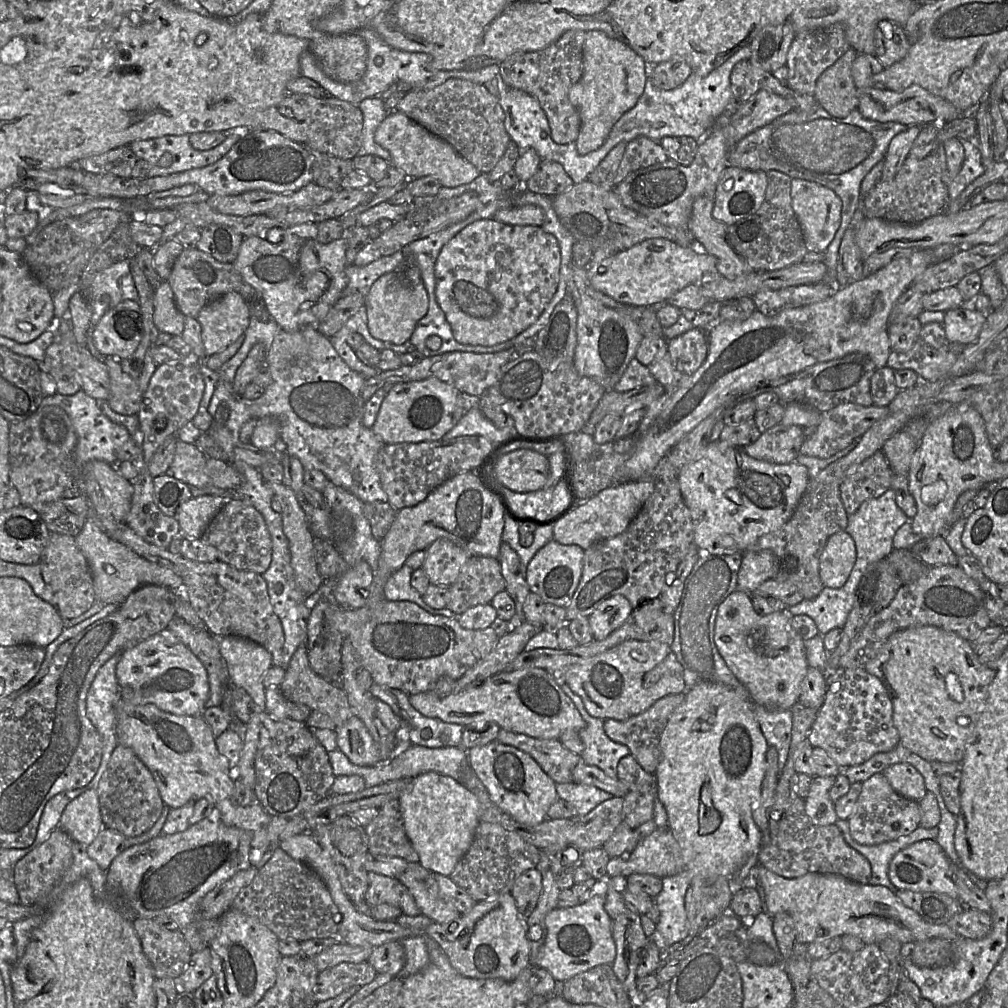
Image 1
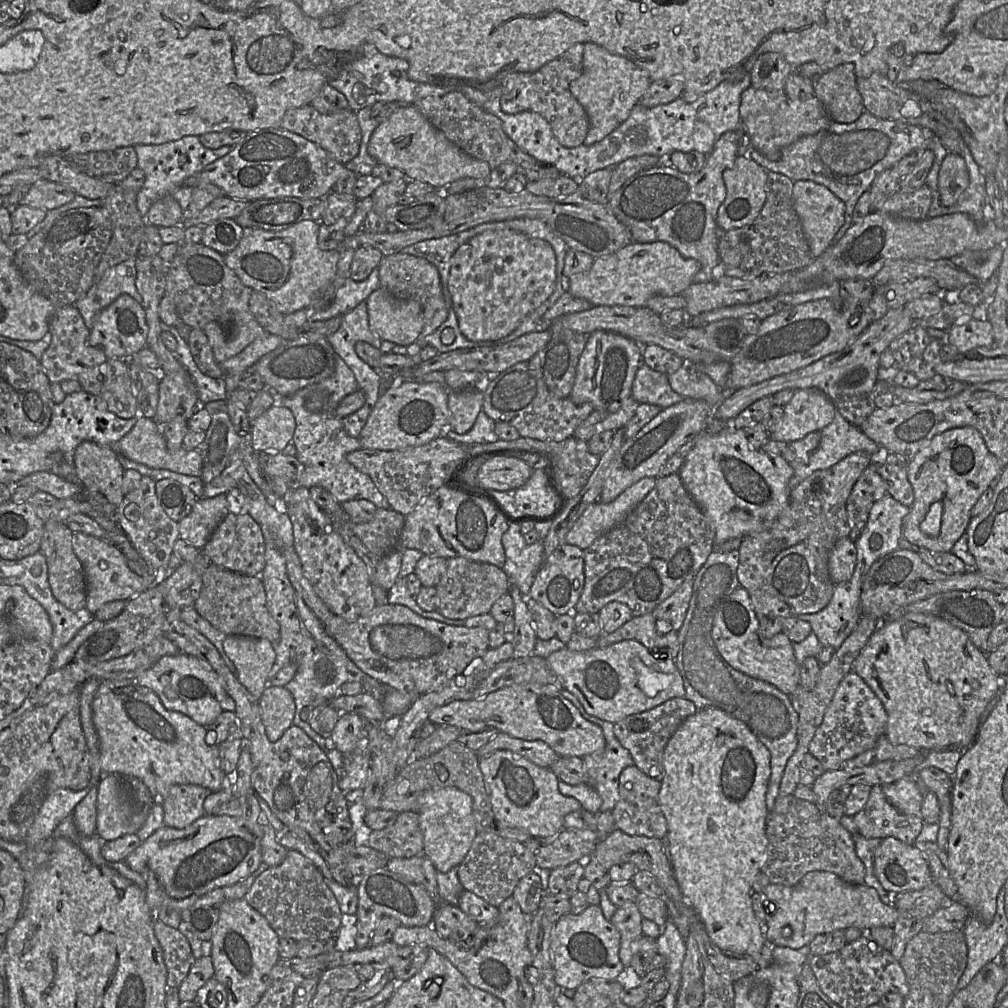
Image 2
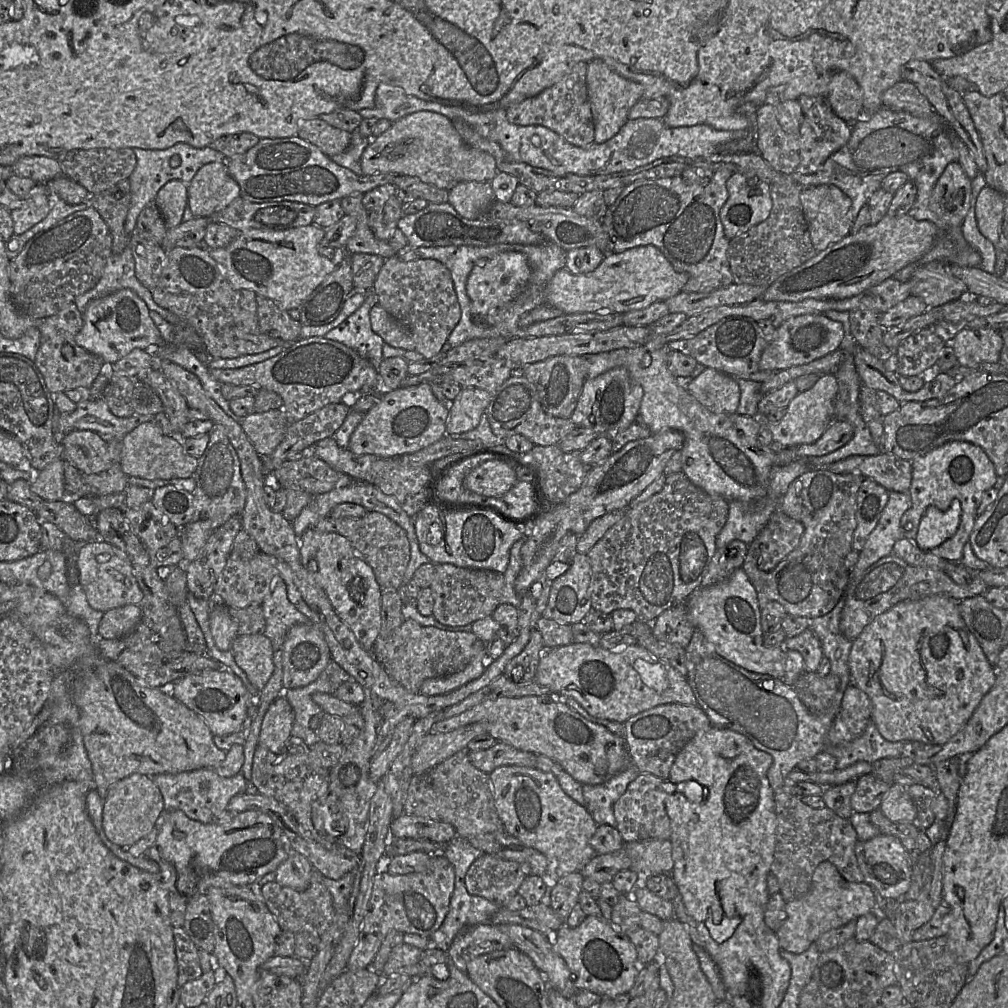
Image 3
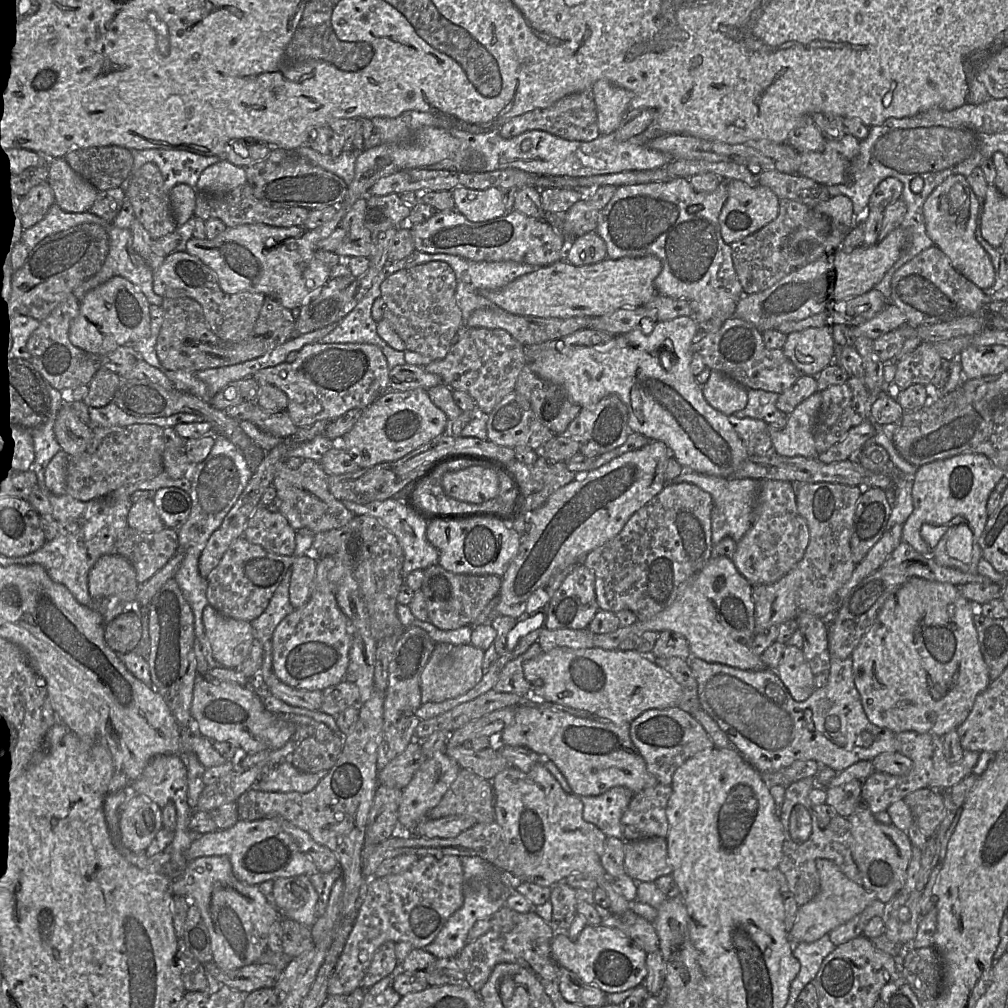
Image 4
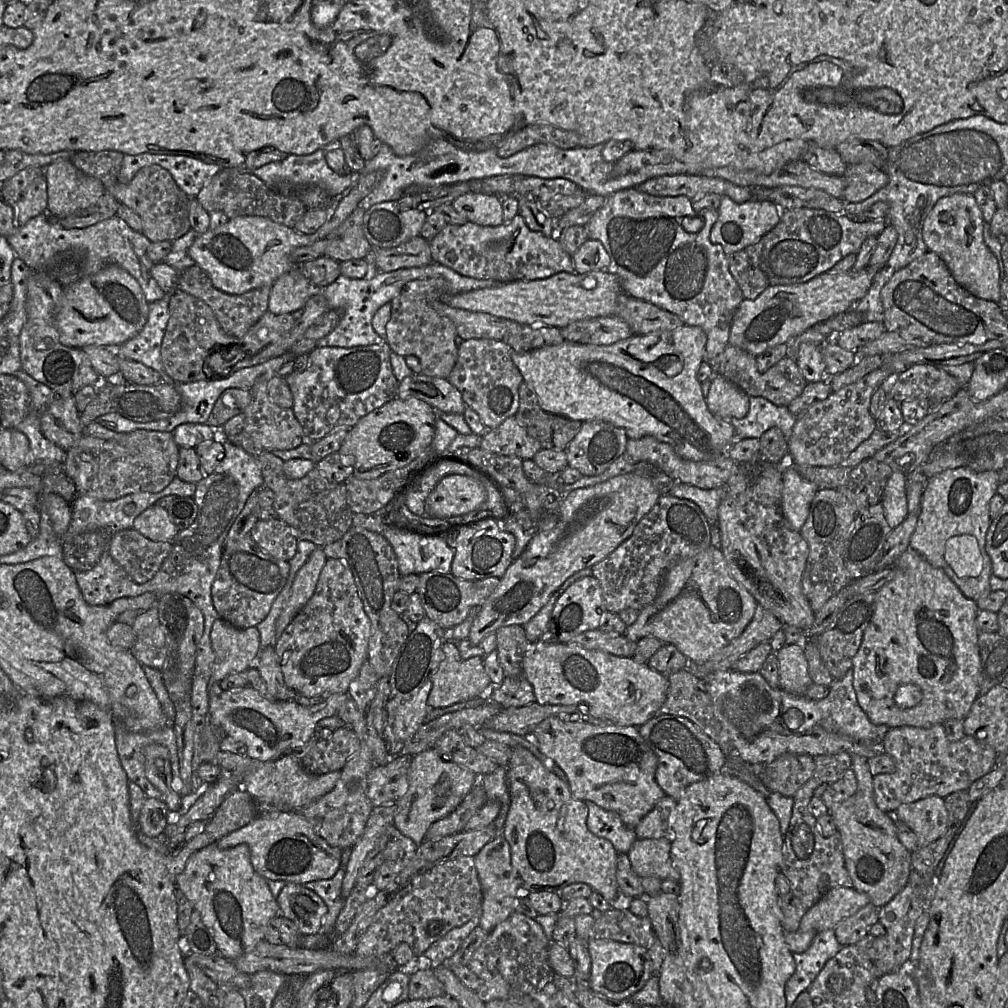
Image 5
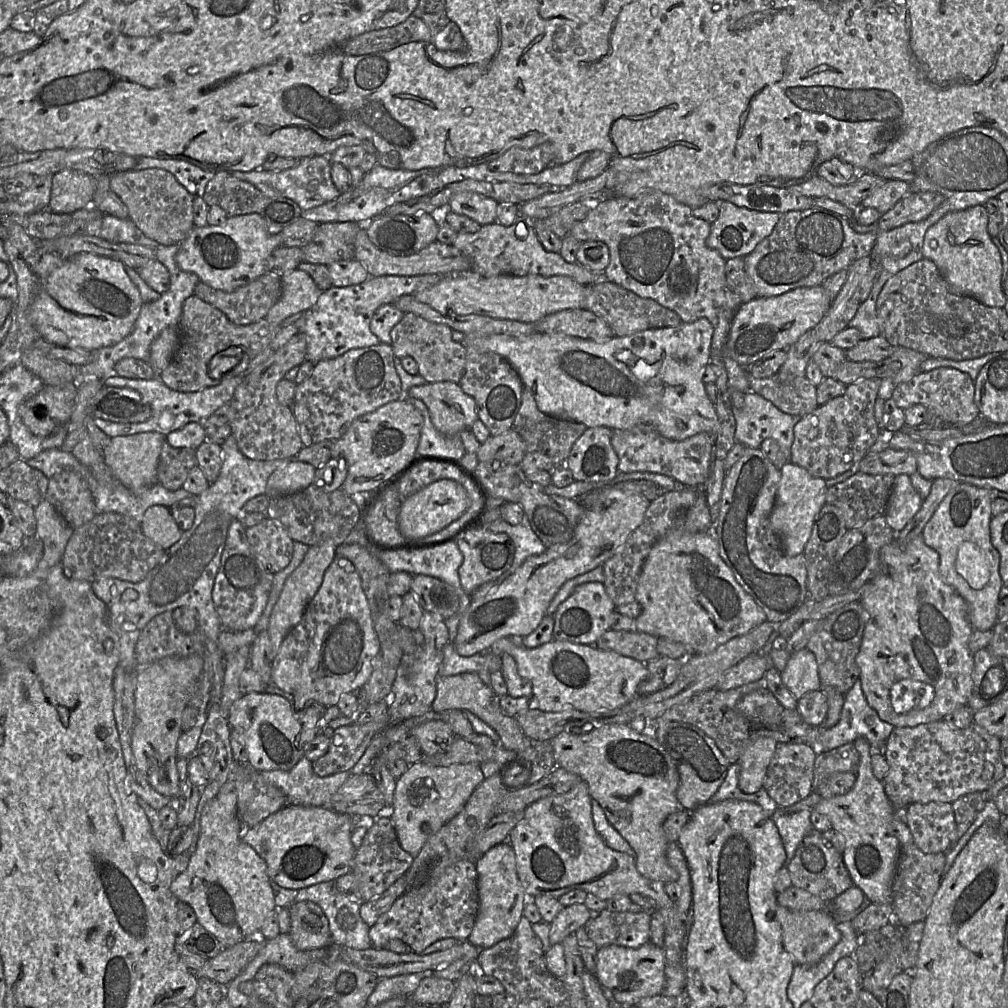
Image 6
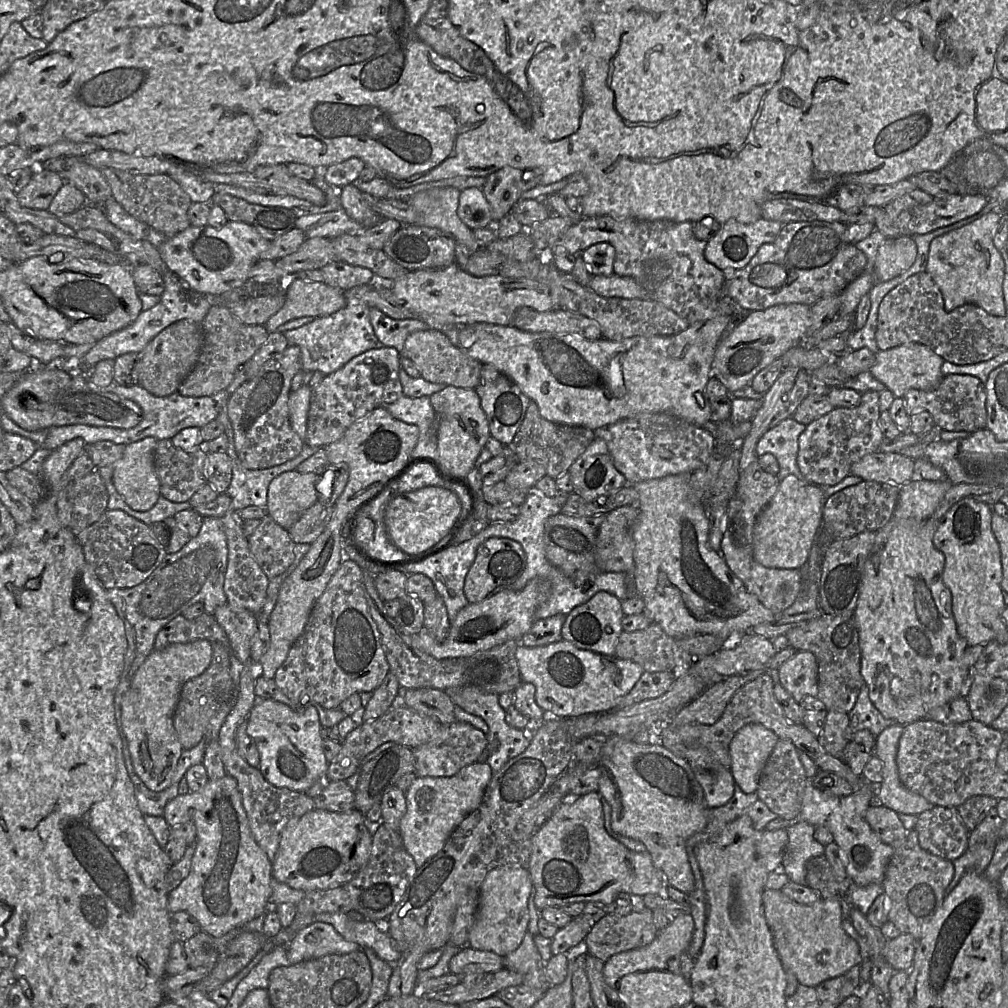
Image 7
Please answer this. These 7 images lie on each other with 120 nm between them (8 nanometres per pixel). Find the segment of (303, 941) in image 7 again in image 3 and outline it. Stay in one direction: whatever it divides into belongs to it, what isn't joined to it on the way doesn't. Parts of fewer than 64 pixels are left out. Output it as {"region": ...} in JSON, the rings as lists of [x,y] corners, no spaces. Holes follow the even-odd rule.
{"region":[[[290,848],[287,859],[276,869],[275,881],[296,891],[305,891],[311,882],[313,866],[298,851]]]}

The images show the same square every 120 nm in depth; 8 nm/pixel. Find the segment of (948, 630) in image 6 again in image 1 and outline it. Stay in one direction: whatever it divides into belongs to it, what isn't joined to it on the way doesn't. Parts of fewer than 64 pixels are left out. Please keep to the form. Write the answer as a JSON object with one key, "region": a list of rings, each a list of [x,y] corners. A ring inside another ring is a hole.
{"region":[[[931,625],[898,630],[889,636],[864,670],[876,676],[887,689],[893,706],[892,721],[903,747],[927,761],[961,764],[996,675],[995,670],[980,663],[968,640]]]}

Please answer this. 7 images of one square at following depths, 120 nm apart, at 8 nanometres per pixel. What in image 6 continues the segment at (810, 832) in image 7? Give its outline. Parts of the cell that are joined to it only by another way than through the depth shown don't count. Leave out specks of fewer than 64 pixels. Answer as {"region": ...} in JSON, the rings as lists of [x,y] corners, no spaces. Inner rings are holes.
{"region":[[[778,807],[771,816],[786,852],[785,867],[793,859],[803,838],[813,830],[810,814],[811,810],[787,813],[784,809]]]}

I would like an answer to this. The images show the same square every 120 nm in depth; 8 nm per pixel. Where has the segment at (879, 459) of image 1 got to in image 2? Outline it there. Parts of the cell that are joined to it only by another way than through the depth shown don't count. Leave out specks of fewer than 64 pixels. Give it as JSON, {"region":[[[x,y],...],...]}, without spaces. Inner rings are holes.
{"region":[[[869,464],[854,484],[846,502],[851,527],[849,538],[854,542],[862,533],[874,503],[886,494],[886,485],[872,464]]]}

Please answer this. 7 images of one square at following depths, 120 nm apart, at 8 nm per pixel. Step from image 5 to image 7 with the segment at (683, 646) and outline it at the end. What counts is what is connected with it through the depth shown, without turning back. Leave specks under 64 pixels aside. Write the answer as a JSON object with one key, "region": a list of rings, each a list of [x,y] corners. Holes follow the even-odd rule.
{"region":[[[681,473],[633,484],[639,495],[639,514],[633,526],[635,595],[644,601],[643,614],[675,639],[709,634],[738,644],[738,636],[756,625],[775,621],[777,616],[747,591],[721,554],[711,548],[707,507],[691,488],[690,476],[691,473]]]}

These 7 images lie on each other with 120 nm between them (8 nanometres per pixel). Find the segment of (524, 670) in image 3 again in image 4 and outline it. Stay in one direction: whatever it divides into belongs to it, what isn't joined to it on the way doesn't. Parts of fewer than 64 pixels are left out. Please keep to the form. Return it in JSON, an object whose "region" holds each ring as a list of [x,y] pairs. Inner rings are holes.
{"region":[[[534,642],[523,654],[506,663],[502,669],[499,680],[494,686],[497,692],[513,693],[522,697],[532,694],[532,686],[524,675],[524,663],[543,653],[538,642]]]}

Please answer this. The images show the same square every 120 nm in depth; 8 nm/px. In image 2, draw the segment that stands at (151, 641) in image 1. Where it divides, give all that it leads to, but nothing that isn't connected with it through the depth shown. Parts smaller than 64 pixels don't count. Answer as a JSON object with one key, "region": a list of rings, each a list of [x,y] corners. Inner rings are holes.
{"region":[[[182,652],[162,657],[150,669],[139,674],[135,682],[154,692],[167,710],[185,714],[204,727],[214,723],[224,711],[221,702],[228,696],[222,679],[210,666]]]}

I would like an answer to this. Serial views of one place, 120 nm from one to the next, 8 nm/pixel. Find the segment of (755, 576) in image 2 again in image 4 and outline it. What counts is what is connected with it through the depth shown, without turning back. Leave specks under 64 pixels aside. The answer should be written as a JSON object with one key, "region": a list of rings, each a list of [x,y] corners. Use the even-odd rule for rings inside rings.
{"region":[[[830,482],[792,484],[798,513],[809,529],[809,543],[803,558],[784,577],[772,584],[752,586],[755,635],[795,619],[802,612],[817,616],[827,625],[831,623],[844,602],[839,600],[838,591],[856,567],[852,559],[850,535],[856,504],[864,489]]]}

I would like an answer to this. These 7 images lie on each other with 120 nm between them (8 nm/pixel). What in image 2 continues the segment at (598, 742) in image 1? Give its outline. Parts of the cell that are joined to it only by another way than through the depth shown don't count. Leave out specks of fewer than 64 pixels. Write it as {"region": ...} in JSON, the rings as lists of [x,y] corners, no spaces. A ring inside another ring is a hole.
{"region":[[[567,689],[560,692],[589,722],[601,727],[606,745],[601,753],[592,753],[582,759],[587,769],[588,781],[602,798],[600,811],[612,811],[619,800],[619,777],[623,769],[634,765],[630,752],[614,734],[614,724],[589,715],[578,698]]]}

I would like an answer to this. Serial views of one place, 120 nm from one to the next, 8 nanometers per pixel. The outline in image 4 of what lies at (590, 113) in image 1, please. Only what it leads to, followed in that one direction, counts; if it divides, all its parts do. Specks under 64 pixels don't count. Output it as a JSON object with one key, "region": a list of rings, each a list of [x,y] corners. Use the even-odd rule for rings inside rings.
{"region":[[[603,79],[592,85],[592,93],[599,132],[601,135],[611,134],[618,128],[633,95],[628,90]]]}

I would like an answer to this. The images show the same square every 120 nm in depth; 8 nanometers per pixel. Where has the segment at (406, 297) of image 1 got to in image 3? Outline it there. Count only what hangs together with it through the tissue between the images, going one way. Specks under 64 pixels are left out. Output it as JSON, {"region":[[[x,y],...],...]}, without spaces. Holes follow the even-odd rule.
{"region":[[[379,304],[374,305],[370,310],[370,323],[372,330],[386,344],[404,351],[415,349],[414,340],[408,328]]]}

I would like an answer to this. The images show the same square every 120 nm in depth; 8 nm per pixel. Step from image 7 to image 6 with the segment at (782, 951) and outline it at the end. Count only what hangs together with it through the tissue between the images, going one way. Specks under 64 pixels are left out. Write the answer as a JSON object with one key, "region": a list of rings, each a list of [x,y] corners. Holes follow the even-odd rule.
{"region":[[[777,905],[776,919],[782,928],[782,941],[785,950],[791,955],[795,965],[815,965],[819,963],[840,941],[833,914],[827,909],[796,911]]]}

